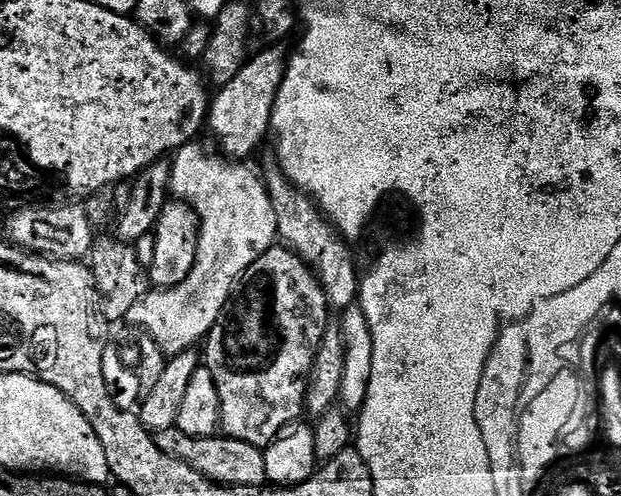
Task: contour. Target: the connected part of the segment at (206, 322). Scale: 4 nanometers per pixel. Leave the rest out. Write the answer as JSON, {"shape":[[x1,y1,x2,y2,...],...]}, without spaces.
{"shape":[[190,143,177,150,171,161,169,187,172,196,178,201,191,205,201,221,197,262,191,275,187,275,185,282,179,287,146,293,145,297,139,299,139,303,135,303,135,307,131,307,131,311,127,311,125,316,125,321,133,324,137,329,142,329,140,332,150,337,160,347,166,358,177,357,180,353,196,350,208,338,215,323,221,320,226,312,241,276,249,270,251,263,255,263,255,259,259,259,259,255,274,248,278,240,277,216,271,207,265,181,257,178,248,169,248,164,234,163,216,152,213,153,204,153,197,143]]}

